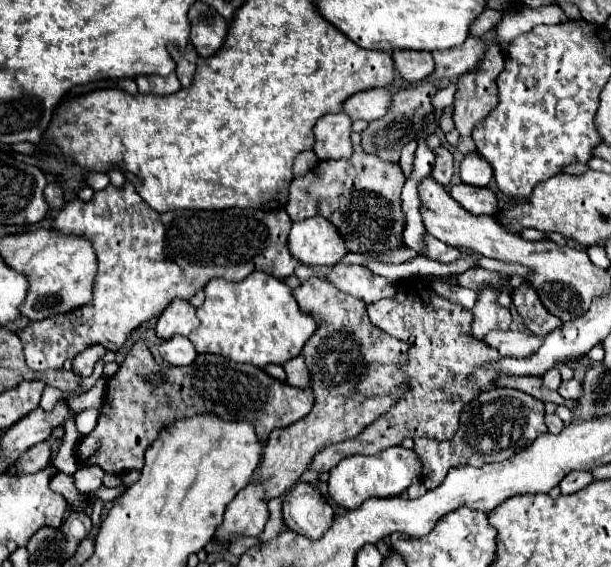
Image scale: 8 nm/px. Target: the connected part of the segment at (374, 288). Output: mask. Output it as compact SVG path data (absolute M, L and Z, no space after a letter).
M335 264L327 280L343 292L357 296L365 304L375 304L383 298L395 298L397 294L397 286L389 278L373 274L367 266Z

